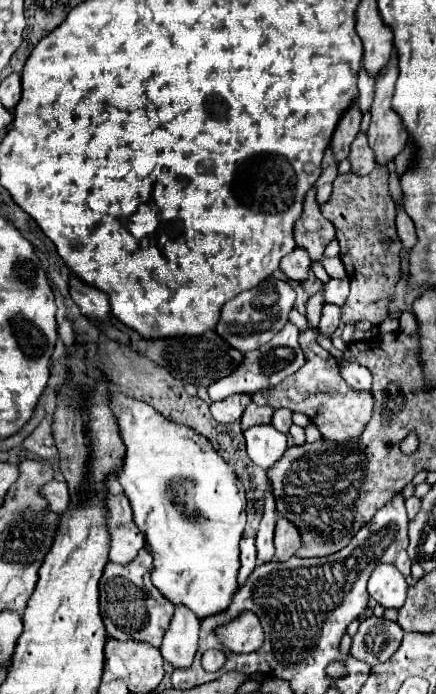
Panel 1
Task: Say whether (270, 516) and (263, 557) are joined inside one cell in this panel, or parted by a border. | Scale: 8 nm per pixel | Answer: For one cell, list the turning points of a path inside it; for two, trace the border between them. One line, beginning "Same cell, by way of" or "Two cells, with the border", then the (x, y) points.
Same cell, by way of (260, 546)

